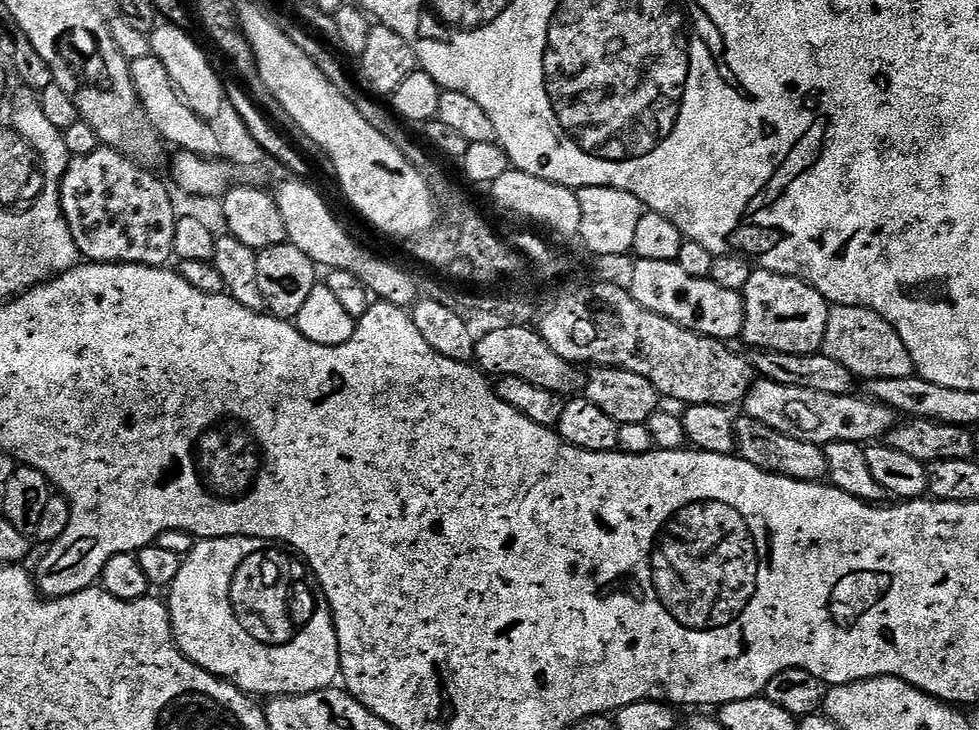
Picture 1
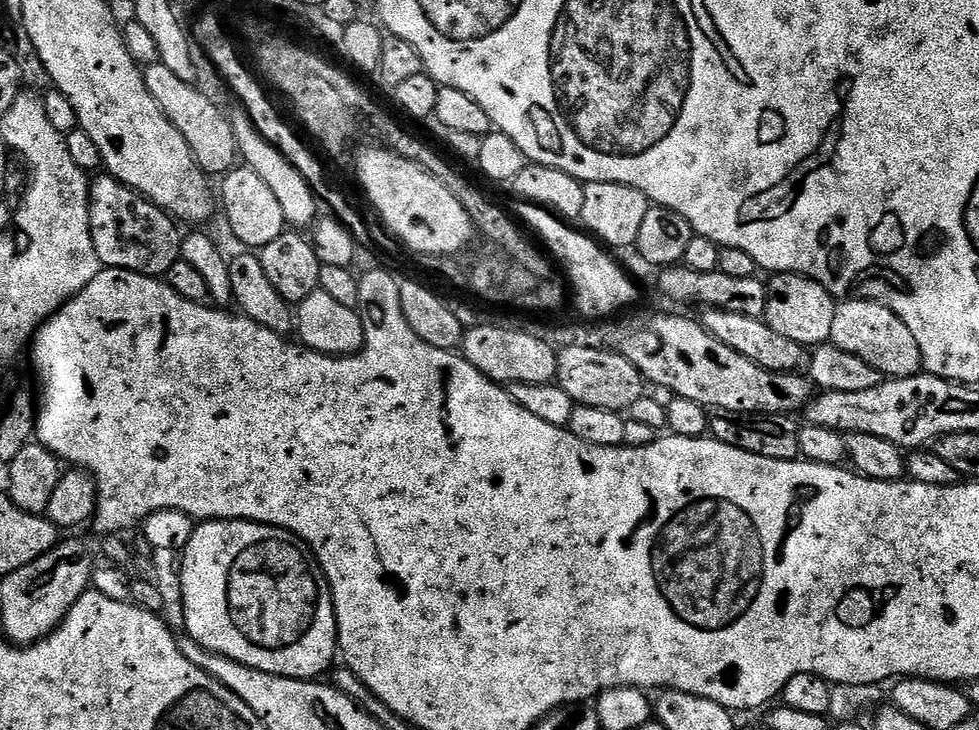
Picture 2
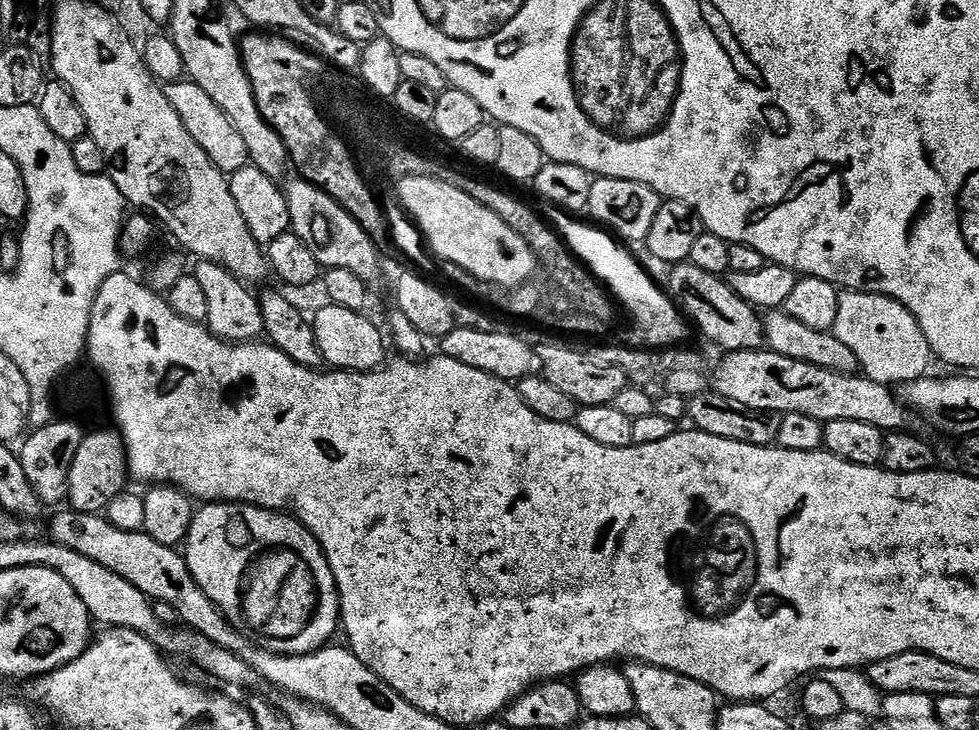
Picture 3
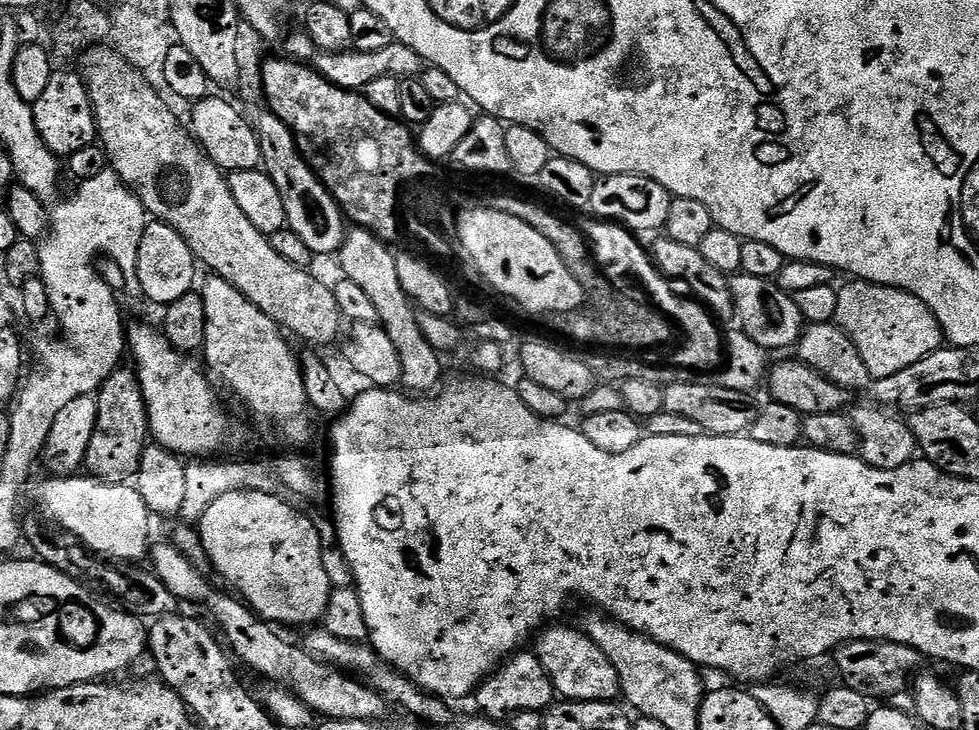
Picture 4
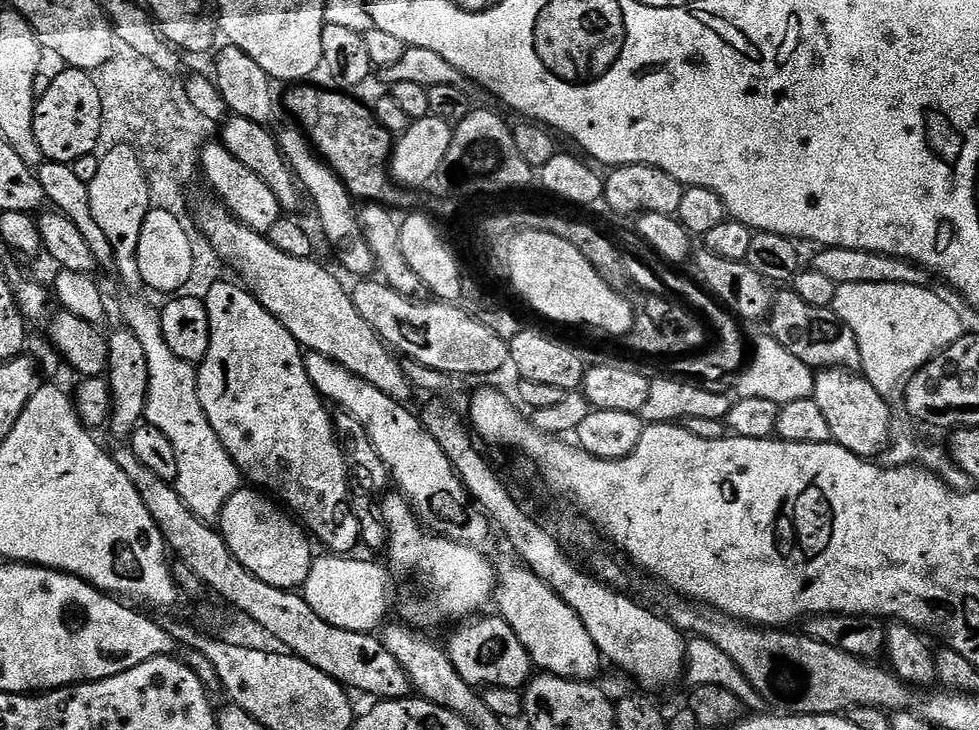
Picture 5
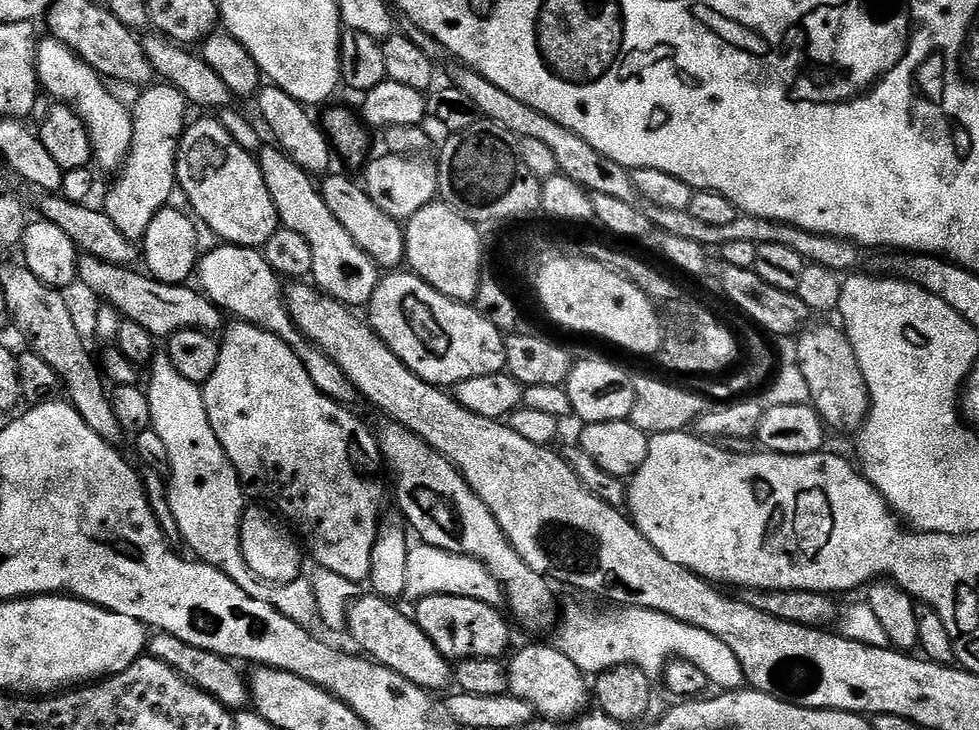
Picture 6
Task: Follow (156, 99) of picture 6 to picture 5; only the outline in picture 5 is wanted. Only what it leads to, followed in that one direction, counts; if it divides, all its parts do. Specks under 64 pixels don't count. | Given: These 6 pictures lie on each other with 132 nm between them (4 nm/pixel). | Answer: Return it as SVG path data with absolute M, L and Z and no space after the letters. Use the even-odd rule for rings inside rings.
M130 144L120 146L100 160L98 172L89 188L91 213L115 248L118 268L124 274L127 288L138 292L145 287L137 262L138 242L144 220L152 209L152 202L148 180L134 148Z

